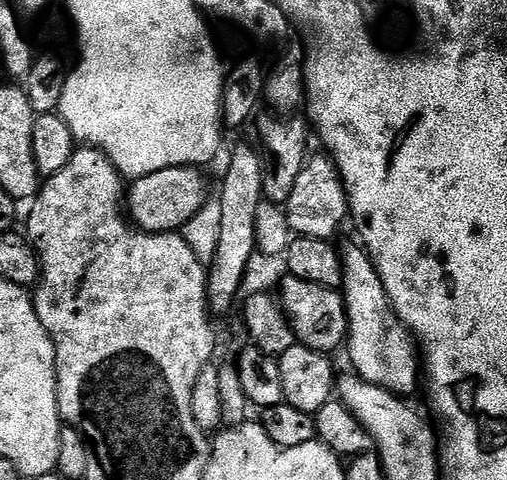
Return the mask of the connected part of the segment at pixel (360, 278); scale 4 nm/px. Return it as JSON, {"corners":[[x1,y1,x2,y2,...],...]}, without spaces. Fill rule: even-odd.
{"corners":[[355,240,340,245,338,251,343,264,341,293,347,313,345,351,351,357,351,366,355,369,352,371,364,382,391,394,408,396,421,386,421,358,417,353,417,343,403,321,395,315,370,254]]}

